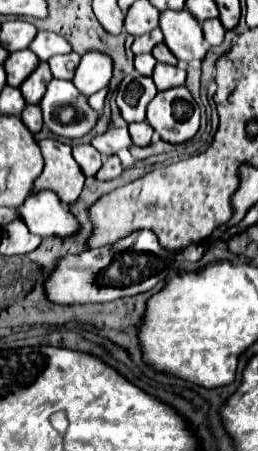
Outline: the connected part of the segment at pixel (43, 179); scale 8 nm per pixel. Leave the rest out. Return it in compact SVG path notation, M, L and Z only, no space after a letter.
M54 138L38 142L44 156L44 170L34 182L34 190L52 190L64 204L72 204L84 186L84 174L72 158L72 148Z

